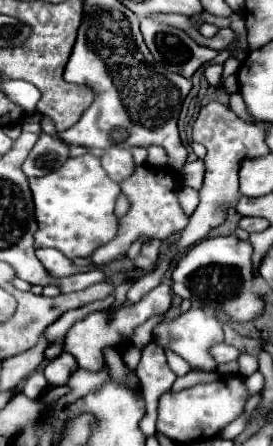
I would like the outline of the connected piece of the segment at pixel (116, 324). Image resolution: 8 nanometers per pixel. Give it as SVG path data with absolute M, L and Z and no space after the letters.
M159 284L157 288L153 288L141 302L129 306L129 304L123 304L115 314L107 314L107 310L103 312L93 312L89 316L85 316L83 320L79 320L65 336L65 350L69 354L75 354L77 362L81 368L87 368L87 370L99 370L101 364L105 362L103 358L103 346L111 346L111 348L117 348L119 344L127 342L133 334L133 330L143 324L147 318L155 316L155 314L163 314L169 310L171 306L171 298L173 298L173 290L169 284Z

